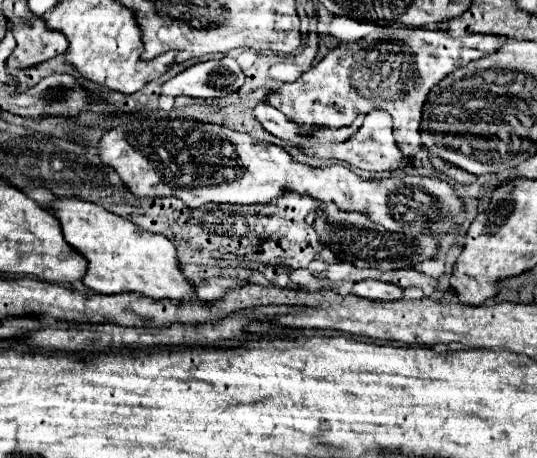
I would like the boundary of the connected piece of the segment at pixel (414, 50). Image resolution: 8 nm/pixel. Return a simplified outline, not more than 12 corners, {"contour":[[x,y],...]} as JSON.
{"contour":[[408,33],[334,49],[268,103],[304,127],[384,109],[420,149],[422,109],[466,49]]}

